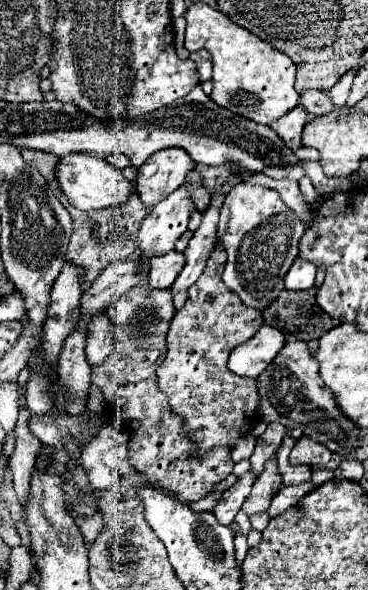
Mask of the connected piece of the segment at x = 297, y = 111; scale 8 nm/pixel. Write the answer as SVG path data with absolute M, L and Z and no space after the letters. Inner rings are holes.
M296 106L288 114L284 114L284 118L272 122L270 128L284 140L284 144L288 144L288 148L298 150L302 146L300 134L302 134L304 126L306 126L306 110Z

